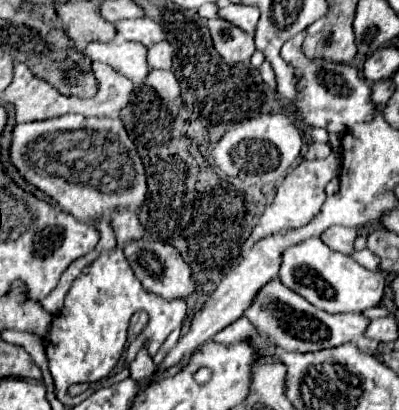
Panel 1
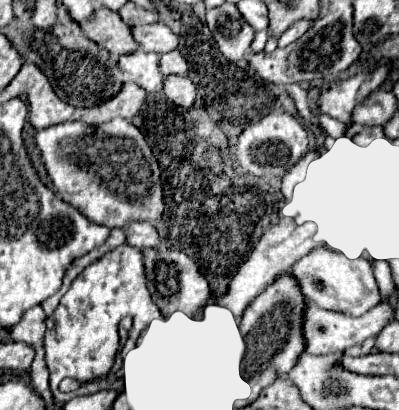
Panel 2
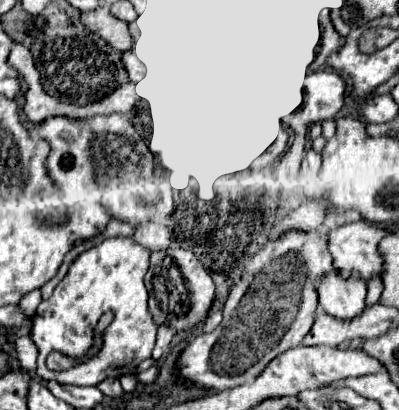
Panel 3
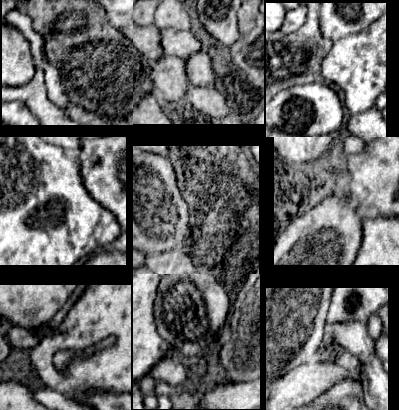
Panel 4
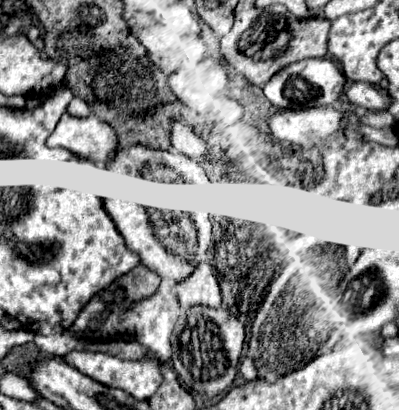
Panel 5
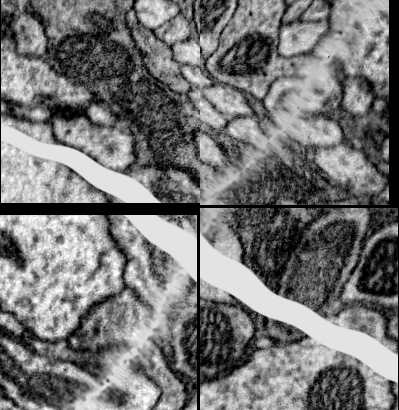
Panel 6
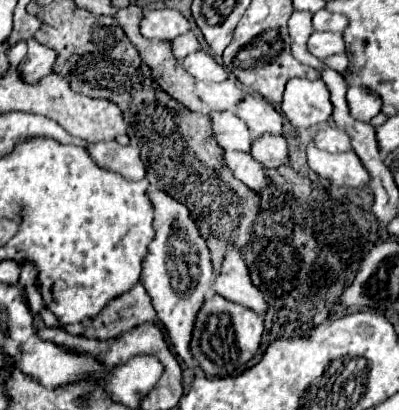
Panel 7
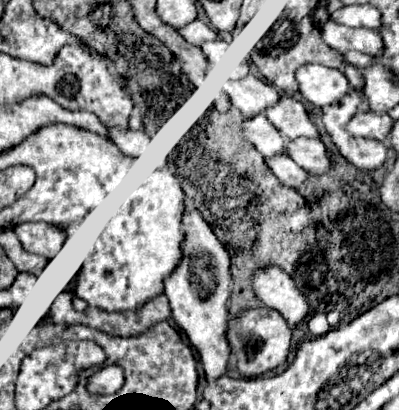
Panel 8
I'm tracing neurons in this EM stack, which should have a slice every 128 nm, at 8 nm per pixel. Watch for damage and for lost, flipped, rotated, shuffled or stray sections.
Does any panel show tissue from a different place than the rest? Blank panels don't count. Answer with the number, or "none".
none

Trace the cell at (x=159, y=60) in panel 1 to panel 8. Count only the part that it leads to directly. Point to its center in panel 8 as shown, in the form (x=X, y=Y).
(x=290, y=118)

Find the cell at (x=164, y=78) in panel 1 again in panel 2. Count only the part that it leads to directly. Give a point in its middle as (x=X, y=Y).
(x=181, y=91)

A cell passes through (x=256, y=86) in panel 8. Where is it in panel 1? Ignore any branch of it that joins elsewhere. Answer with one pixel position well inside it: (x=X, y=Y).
(x=146, y=31)

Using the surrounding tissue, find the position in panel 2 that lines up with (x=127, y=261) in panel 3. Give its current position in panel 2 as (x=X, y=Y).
(x=135, y=273)

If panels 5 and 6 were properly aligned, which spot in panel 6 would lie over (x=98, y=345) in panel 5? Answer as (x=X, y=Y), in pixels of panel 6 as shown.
(x=84, y=348)

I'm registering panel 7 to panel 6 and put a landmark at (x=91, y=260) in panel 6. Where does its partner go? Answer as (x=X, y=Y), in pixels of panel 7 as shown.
(x=103, y=235)

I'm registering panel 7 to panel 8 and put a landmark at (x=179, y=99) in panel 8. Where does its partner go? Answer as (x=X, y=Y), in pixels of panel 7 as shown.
(x=177, y=122)

